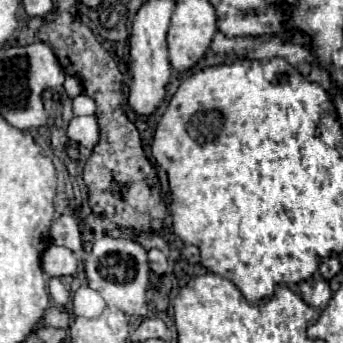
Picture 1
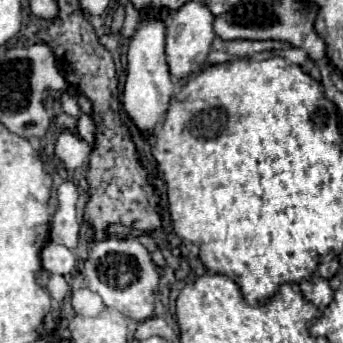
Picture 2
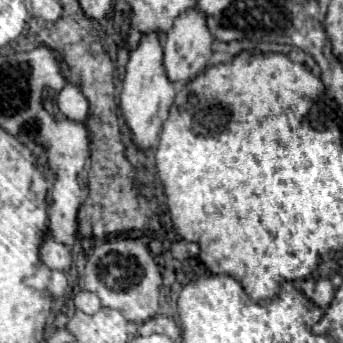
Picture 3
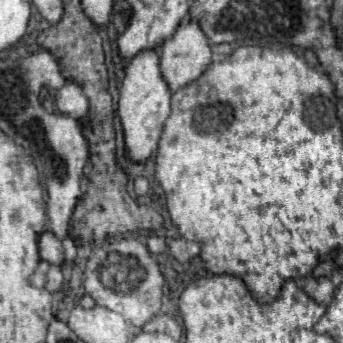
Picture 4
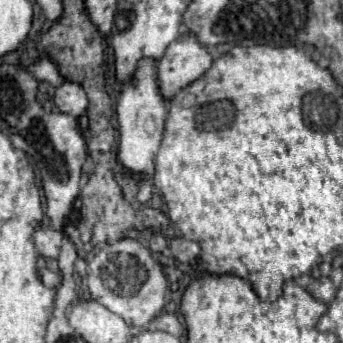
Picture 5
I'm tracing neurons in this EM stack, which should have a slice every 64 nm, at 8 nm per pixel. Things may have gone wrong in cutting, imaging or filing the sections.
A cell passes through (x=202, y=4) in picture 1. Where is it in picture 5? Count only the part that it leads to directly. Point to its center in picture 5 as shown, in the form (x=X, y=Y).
(x=186, y=61)

